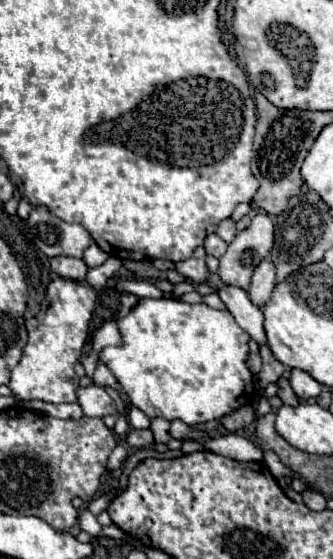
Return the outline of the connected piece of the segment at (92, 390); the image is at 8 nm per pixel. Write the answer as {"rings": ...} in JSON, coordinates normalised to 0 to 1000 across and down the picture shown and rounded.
{"rings":[[[288,687],[240,691],[228,698],[228,708],[234,708],[234,723],[240,723],[240,730],[252,733],[258,744],[306,748],[318,741],[348,741],[354,737],[342,712],[306,691],[288,691]]]}

